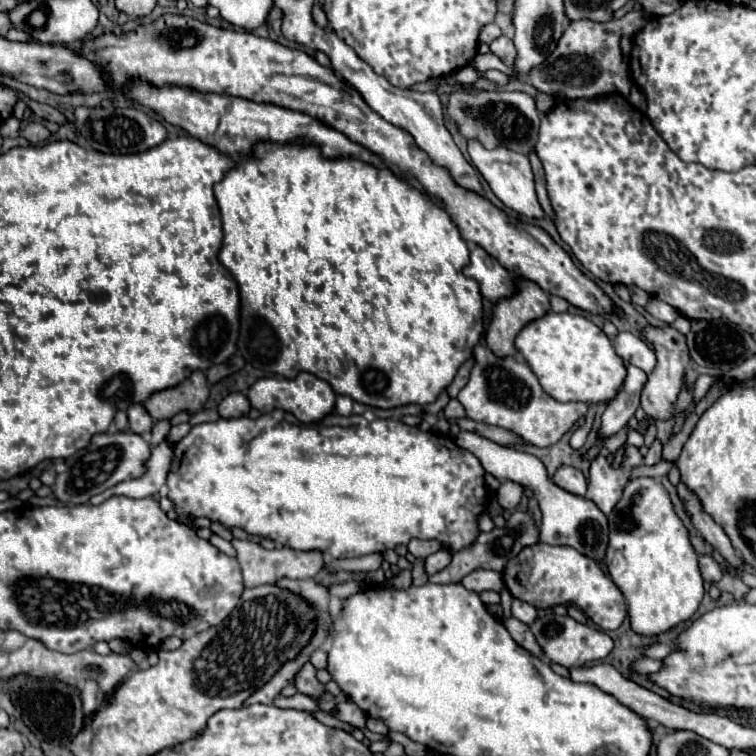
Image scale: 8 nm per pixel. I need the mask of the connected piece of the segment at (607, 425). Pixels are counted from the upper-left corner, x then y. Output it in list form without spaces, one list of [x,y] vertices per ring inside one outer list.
[[[633,365],[627,367],[627,377],[621,389],[609,401],[607,409],[601,415],[601,427],[599,427],[601,437],[609,437],[627,425],[629,417],[639,407],[639,391],[643,389],[645,379],[647,375],[639,371],[639,367],[633,367]]]

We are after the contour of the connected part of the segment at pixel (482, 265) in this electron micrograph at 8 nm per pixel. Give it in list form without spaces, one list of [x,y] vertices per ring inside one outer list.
[[[483,247],[471,249],[471,261],[467,267],[463,267],[463,273],[479,283],[481,295],[489,301],[497,301],[515,291],[511,273],[501,267],[501,263],[493,259]]]

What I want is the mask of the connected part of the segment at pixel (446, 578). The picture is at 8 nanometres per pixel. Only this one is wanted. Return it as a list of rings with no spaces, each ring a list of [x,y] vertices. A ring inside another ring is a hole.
[[[515,511],[511,513],[511,517],[507,519],[505,527],[495,527],[489,533],[479,533],[475,537],[475,541],[471,543],[471,547],[463,547],[457,553],[453,553],[453,561],[449,567],[445,567],[443,571],[435,573],[429,577],[431,583],[459,583],[467,573],[475,571],[475,569],[491,569],[491,571],[503,571],[505,563],[515,557],[523,547],[527,545],[535,545],[539,541],[539,529],[535,525],[535,519],[531,515],[531,511]]]

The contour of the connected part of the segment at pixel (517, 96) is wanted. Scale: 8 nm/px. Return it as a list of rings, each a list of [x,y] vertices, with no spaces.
[[[485,89],[485,91],[459,91],[449,97],[447,107],[451,119],[457,123],[465,139],[479,139],[485,147],[503,145],[507,149],[527,155],[533,151],[539,135],[539,111],[535,99],[527,93],[505,91],[505,89]]]

